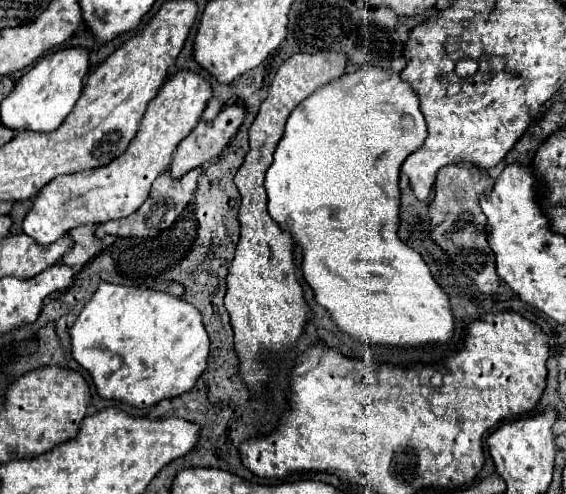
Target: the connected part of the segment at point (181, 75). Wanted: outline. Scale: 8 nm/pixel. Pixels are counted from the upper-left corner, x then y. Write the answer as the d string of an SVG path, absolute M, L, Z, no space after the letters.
M181 69L171 75L159 89L157 97L149 103L133 143L123 155L109 165L87 169L71 175L59 175L37 195L31 211L23 219L23 231L37 243L49 245L77 225L105 223L135 213L137 207L149 197L153 181L171 165L173 151L181 139L201 121L201 113L211 99L211 83L191 69Z

